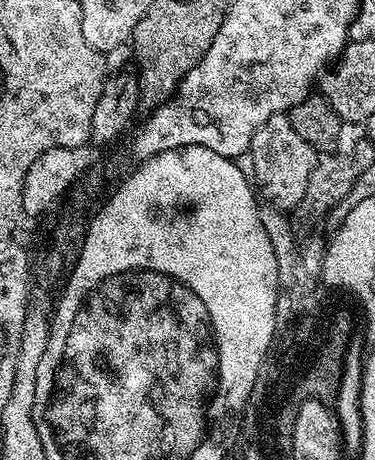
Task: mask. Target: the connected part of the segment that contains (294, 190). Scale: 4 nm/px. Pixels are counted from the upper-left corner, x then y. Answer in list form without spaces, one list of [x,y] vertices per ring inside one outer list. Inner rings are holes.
[[[282,114],[270,117],[270,121],[266,121],[266,125],[258,129],[258,133],[254,133],[247,153],[253,158],[252,179],[259,194],[263,198],[265,195],[272,207],[279,208],[285,213],[290,212],[306,192],[306,185],[310,182],[311,171],[315,169],[318,152],[298,137],[287,114]]]

